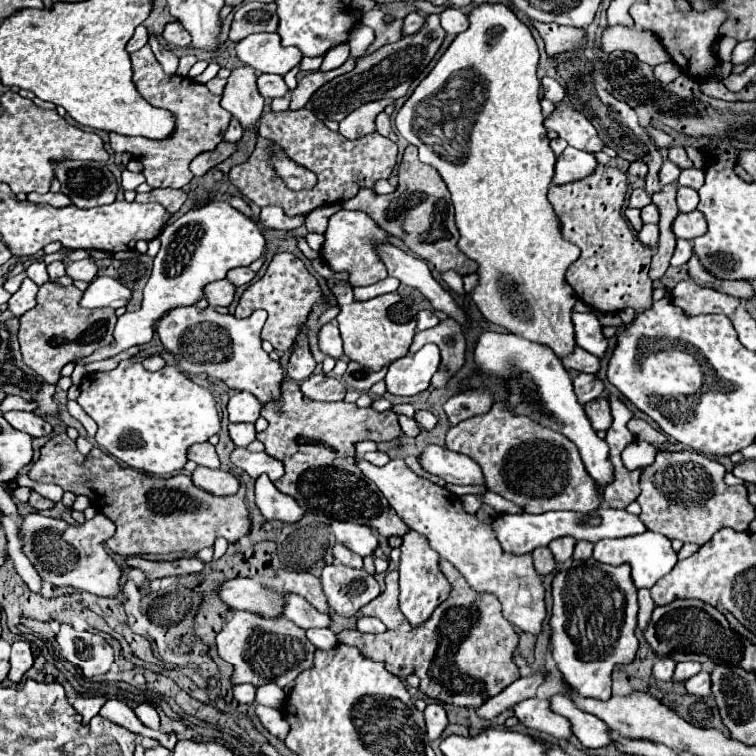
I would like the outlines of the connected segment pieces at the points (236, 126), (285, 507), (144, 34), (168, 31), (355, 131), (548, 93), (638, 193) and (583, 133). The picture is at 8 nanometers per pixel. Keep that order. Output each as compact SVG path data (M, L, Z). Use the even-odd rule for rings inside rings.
M232 116L232 120L230 120L230 126L228 126L228 130L226 130L224 140L228 140L228 142L238 142L238 140L242 138L242 134L244 134L242 124L238 122L238 118L234 118L234 116Z
M268 476L258 478L258 508L266 520L282 520L288 524L296 524L304 516L298 502L292 496L278 492Z
M138 26L136 32L134 32L134 36L130 38L130 42L126 44L126 50L132 54L132 52L140 50L146 42L148 42L148 30L146 30L146 26Z
M178 22L166 24L162 38L164 38L168 44L172 44L172 46L180 46L180 48L190 46L190 34L188 34Z
M390 98L388 100L374 100L374 102L368 102L368 104L356 108L352 114L348 114L340 122L342 136L346 136L348 140L354 140L354 138L374 132L374 120L388 104L394 104L394 100L390 100Z
M544 76L540 82L542 82L542 88L544 88L544 96L546 96L548 100L552 100L552 102L556 104L558 100L564 98L564 88L560 86L558 80L554 80L554 78L550 78L550 76Z
M636 188L636 190L632 192L632 196L630 196L628 206L630 206L630 208L644 208L644 206L650 204L650 202L652 202L650 194L648 194L644 188Z
M564 100L554 106L554 112L544 120L544 126L548 130L554 130L570 146L590 154L596 154L606 146L606 142L598 136L598 130L590 124L590 120L576 108L568 106Z

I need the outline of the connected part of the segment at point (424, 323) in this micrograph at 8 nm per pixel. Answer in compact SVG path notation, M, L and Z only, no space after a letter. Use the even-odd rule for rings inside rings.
M420 310L418 312L418 330L428 330L432 326L436 326L440 320L436 318L436 314L432 310Z

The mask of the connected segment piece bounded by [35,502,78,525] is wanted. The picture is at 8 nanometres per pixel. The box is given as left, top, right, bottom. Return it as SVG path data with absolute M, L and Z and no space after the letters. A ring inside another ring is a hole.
M57 502L55 507L51 510L45 510L45 511L37 511L40 514L43 514L45 516L57 518L57 519L64 519L68 524L72 525L78 525L75 520L71 516L71 511L72 509L67 509L65 506L62 504L62 502Z

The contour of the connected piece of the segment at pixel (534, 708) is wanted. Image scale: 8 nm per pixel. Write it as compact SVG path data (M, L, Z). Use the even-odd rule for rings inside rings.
M530 698L524 702L518 702L516 706L512 706L514 716L532 730L550 734L554 738L568 738L570 732L570 722L554 712L550 712L548 708L548 700L540 700L540 698Z

